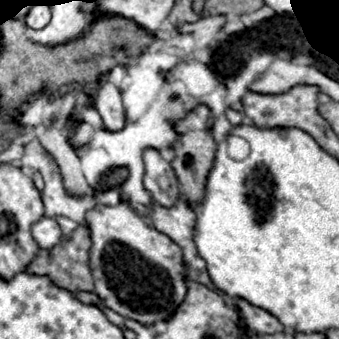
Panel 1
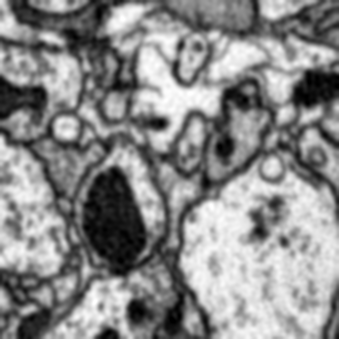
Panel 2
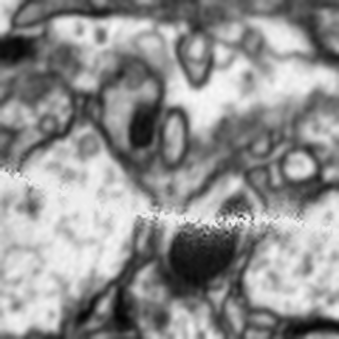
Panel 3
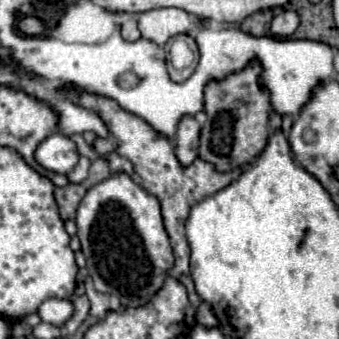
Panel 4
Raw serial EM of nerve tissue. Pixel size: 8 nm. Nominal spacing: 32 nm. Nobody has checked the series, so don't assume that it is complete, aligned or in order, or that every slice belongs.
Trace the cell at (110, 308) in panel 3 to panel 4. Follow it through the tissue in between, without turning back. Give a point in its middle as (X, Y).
(205, 314)

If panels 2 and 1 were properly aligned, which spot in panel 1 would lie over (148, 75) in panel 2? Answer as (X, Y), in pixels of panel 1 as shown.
(83, 143)

